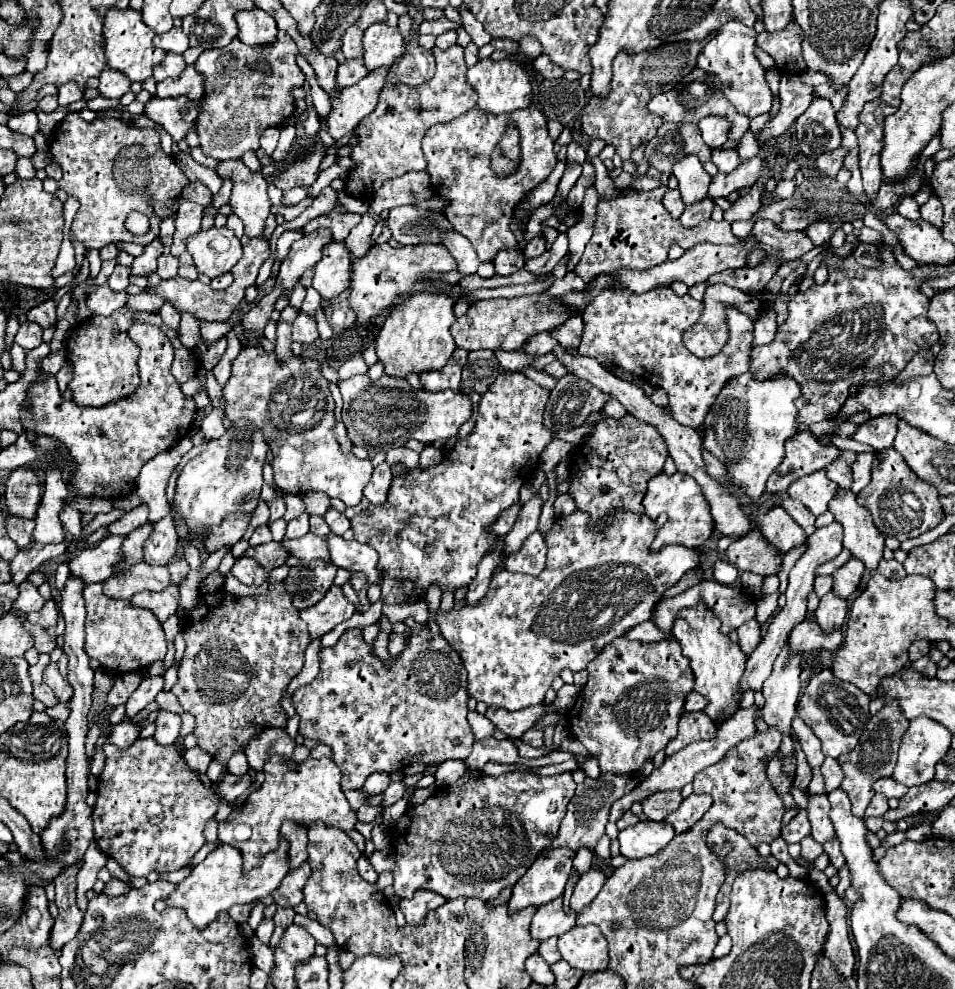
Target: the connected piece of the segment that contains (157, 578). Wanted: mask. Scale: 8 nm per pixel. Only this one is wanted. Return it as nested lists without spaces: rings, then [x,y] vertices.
[[[137,563],[121,575],[113,575],[105,581],[105,595],[113,599],[131,599],[141,591],[163,591],[171,585],[171,575],[167,567],[155,567],[147,563]]]

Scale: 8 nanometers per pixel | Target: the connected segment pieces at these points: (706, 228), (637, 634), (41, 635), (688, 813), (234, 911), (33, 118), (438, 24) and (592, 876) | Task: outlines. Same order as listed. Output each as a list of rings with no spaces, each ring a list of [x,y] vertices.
[[[657,187],[653,191],[635,191],[625,189],[619,193],[617,199],[611,201],[599,201],[597,205],[597,219],[593,237],[585,247],[585,253],[581,261],[575,265],[575,273],[583,281],[591,281],[599,273],[607,273],[617,267],[637,267],[637,269],[649,269],[653,265],[659,265],[667,259],[669,247],[673,241],[677,241],[683,249],[689,249],[697,243],[715,243],[715,245],[739,245],[741,239],[731,233],[731,225],[727,221],[701,221],[697,227],[683,227],[677,219],[669,217],[665,211],[661,197],[665,195],[667,187]]]
[[[645,621],[645,623],[641,623],[641,625],[631,627],[631,629],[625,633],[625,637],[631,639],[631,641],[645,641],[645,643],[655,643],[655,641],[667,639],[667,635],[661,633],[651,621]]]
[[[25,621],[25,629],[29,629],[29,633],[33,635],[33,639],[35,639],[35,649],[39,651],[39,653],[51,653],[53,649],[55,649],[55,639],[45,631],[45,629],[41,629],[39,625],[33,625],[33,623],[29,623],[29,621]]]
[[[689,795],[687,799],[683,799],[681,807],[673,811],[665,821],[671,823],[677,833],[687,831],[709,811],[711,803],[713,799],[709,795]]]
[[[252,903],[245,905],[234,905],[229,909],[230,917],[238,924],[246,923],[253,909]]]
[[[27,111],[21,115],[13,115],[7,123],[7,127],[15,133],[23,133],[27,137],[35,137],[39,131],[39,121],[37,121],[37,113],[35,111]]]
[[[441,17],[441,19],[433,19],[433,21],[423,21],[421,25],[419,25],[419,33],[421,35],[441,35],[441,33],[445,33],[445,31],[449,31],[449,29],[457,29],[459,25],[457,23],[453,23],[453,21],[449,21],[449,19],[445,19],[445,17]]]
[[[591,869],[591,871],[587,871],[585,875],[581,875],[581,879],[577,881],[577,885],[575,885],[575,889],[573,889],[571,909],[573,909],[575,913],[583,911],[583,909],[597,897],[597,893],[599,893],[601,887],[603,887],[603,883],[605,883],[605,875],[603,875],[601,871],[597,871],[597,869]]]

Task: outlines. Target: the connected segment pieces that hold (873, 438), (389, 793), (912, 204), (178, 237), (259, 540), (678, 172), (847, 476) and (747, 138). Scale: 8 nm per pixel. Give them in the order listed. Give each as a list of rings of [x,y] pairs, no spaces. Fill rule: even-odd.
[[[877,417],[865,421],[859,431],[855,433],[855,441],[871,445],[875,451],[883,451],[893,445],[895,433],[897,433],[899,417]]]
[[[401,779],[401,781],[397,781],[397,783],[391,783],[387,789],[385,789],[385,799],[383,799],[383,805],[393,805],[395,801],[399,801],[409,789],[413,789],[413,787],[407,787],[407,783],[405,783],[405,779]]]
[[[903,197],[899,201],[897,213],[903,215],[903,217],[907,217],[907,219],[911,219],[911,221],[915,221],[915,219],[919,219],[919,203],[913,197]]]
[[[181,199],[181,205],[177,209],[177,217],[175,217],[175,233],[173,233],[173,245],[171,245],[171,255],[181,255],[185,251],[187,239],[193,233],[199,233],[201,229],[201,219],[203,219],[203,207],[189,201],[189,199]]]
[[[261,525],[255,529],[255,533],[251,535],[249,539],[249,545],[263,545],[263,543],[269,543],[271,541],[271,531],[267,525]]]
[[[691,155],[685,157],[683,161],[677,161],[673,175],[679,179],[679,191],[685,205],[693,205],[707,197],[711,177],[703,171],[703,165],[699,163],[697,157]]]
[[[841,451],[841,457],[837,457],[837,461],[833,461],[833,465],[825,467],[825,473],[831,481],[835,481],[839,487],[849,489],[851,485],[851,463],[855,461],[857,453],[855,451]]]
[[[748,129],[748,131],[743,135],[743,137],[739,140],[738,145],[736,147],[736,151],[738,152],[740,160],[750,160],[758,153],[759,145],[757,143],[756,138]]]

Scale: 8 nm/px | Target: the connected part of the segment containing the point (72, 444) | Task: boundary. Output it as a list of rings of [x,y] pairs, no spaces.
[[[133,323],[129,327],[129,337],[133,339],[135,345],[139,345],[141,355],[139,355],[139,389],[121,401],[115,401],[113,405],[103,405],[103,407],[79,407],[73,401],[63,401],[61,393],[57,389],[57,381],[51,373],[37,373],[37,379],[29,385],[29,393],[25,397],[25,405],[21,407],[21,421],[25,429],[45,433],[61,441],[69,455],[71,455],[71,481],[69,485],[75,489],[77,495],[85,497],[103,497],[103,499],[117,499],[117,497],[127,497],[133,491],[135,479],[141,471],[141,467],[153,459],[155,455],[171,449],[177,445],[183,437],[189,435],[197,407],[191,397],[183,397],[181,385],[175,381],[171,375],[171,363],[173,363],[173,347],[165,333],[161,333],[159,327],[153,325],[143,325],[143,323]]]

